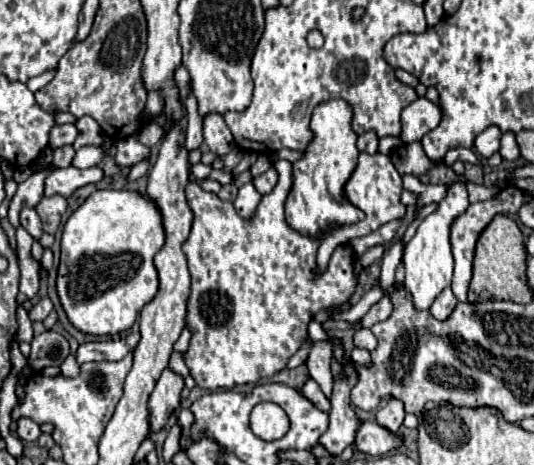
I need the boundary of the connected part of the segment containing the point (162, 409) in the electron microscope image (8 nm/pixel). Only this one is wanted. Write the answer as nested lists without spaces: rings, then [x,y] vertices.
[[[164,369],[162,377],[158,379],[158,383],[150,395],[150,401],[148,401],[150,431],[162,429],[168,423],[170,415],[180,409],[182,389],[184,389],[184,377],[174,373],[172,369]]]

